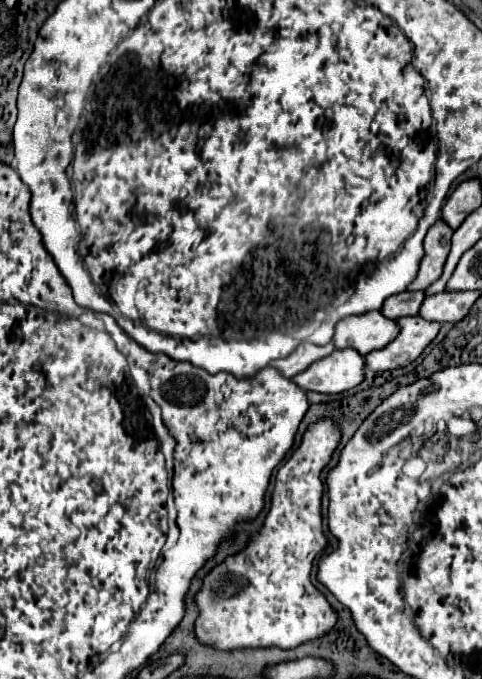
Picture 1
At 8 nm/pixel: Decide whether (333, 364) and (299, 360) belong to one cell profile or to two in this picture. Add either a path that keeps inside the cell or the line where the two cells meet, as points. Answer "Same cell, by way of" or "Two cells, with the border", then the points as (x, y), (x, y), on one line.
Two cells, with the border (291, 379), (294, 375), (307, 370), (312, 363), (331, 355), (333, 350), (335, 350)

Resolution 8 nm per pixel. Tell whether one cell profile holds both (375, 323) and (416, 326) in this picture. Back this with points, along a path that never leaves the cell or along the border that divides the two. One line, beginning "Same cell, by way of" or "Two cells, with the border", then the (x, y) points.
Two cells, with the border (363, 356), (370, 353), (370, 351), (385, 347), (388, 343), (391, 343), (399, 335), (399, 327), (396, 323), (396, 320)

